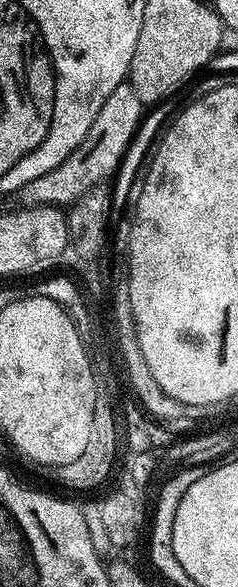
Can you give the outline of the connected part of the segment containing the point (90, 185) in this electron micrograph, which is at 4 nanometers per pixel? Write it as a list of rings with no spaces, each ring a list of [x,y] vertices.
[[[129,82],[116,86],[116,90],[104,98],[104,106],[100,106],[100,114],[96,114],[96,122],[92,122],[92,130],[88,130],[84,142],[80,142],[80,146],[72,150],[60,166],[19,188],[16,193],[17,207],[69,206],[94,188],[105,185],[122,165],[124,154],[137,136],[138,125],[143,119],[144,105],[136,90]]]

